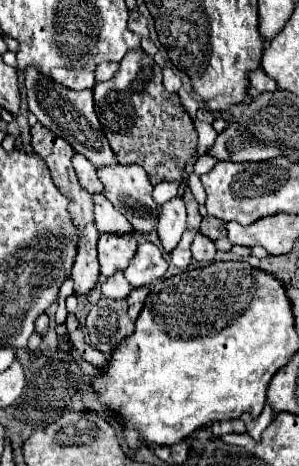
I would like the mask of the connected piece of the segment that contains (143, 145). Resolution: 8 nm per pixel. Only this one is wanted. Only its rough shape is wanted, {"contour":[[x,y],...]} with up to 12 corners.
{"contour":[[129,51],[93,87],[119,163],[183,179],[198,145],[161,67]]}

